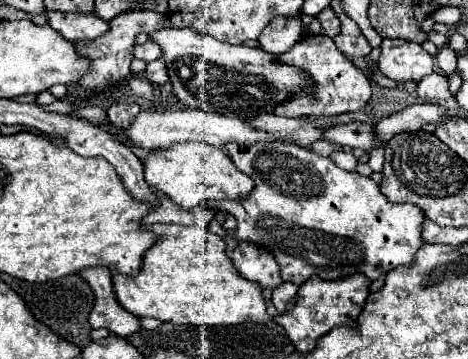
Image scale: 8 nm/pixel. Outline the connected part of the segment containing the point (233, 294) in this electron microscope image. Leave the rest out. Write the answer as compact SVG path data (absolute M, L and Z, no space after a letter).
M147 225L159 239L143 255L137 275L121 275L109 267L117 303L137 315L155 317L175 325L239 325L245 321L266 323L272 320L261 287L237 275L225 253L225 241L209 227Z

